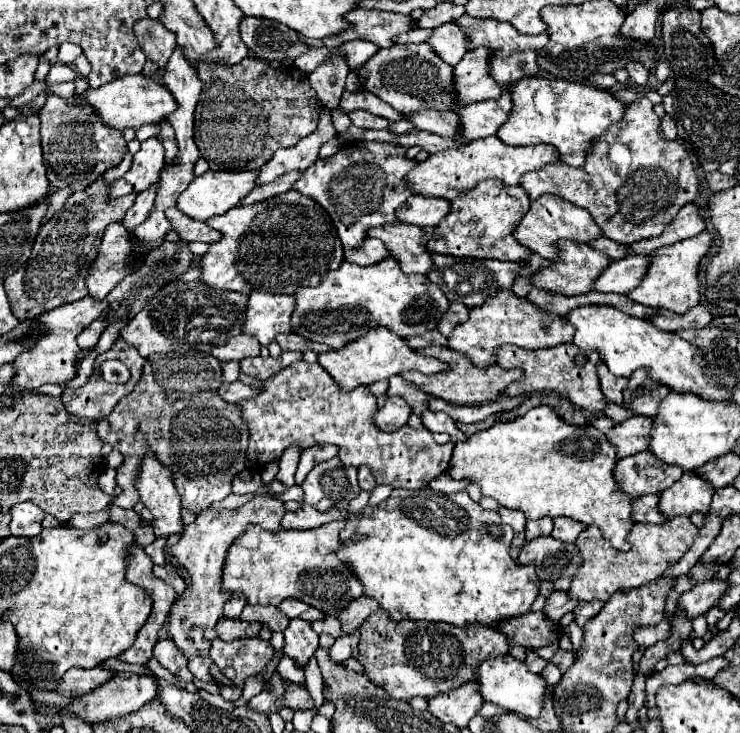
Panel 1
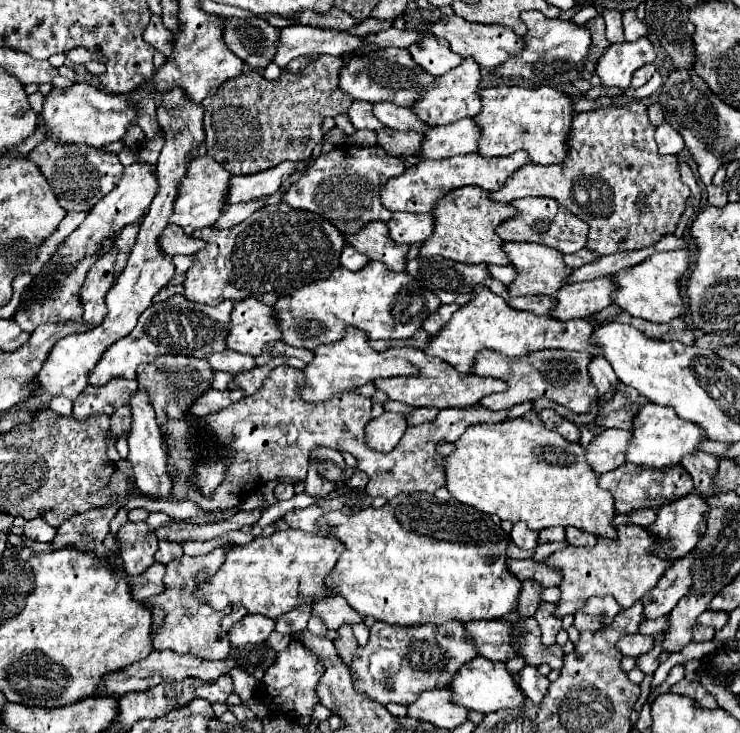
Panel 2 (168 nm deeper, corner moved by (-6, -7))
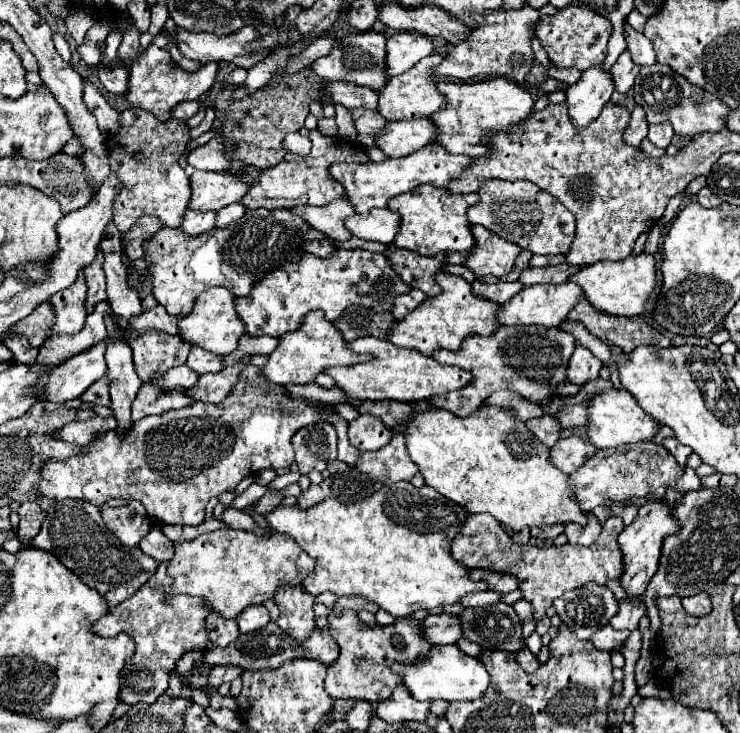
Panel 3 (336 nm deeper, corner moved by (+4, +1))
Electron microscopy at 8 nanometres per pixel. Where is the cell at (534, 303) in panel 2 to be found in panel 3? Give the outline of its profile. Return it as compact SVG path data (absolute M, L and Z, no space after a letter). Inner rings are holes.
M480 279L472 281L472 293L476 297L494 301L494 303L506 303L510 301L520 289L524 289L524 285L520 281L496 281L496 283L484 283Z

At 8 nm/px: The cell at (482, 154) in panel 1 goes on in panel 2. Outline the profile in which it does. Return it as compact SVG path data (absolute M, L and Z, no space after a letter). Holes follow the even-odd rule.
M516 151L514 155L506 157L482 157L480 153L466 153L466 155L456 155L450 159L422 159L414 167L406 169L400 177L390 179L382 187L382 205L390 211L412 211L412 213L428 213L434 209L434 205L450 193L450 189L458 189L464 185L478 185L486 191L498 191L506 183L506 179L516 173L522 165L528 165L530 155Z

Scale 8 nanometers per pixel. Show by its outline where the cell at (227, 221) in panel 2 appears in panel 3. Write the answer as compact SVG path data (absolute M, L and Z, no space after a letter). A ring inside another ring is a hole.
M186 211L184 213L184 221L180 223L180 231L184 231L186 235L202 235L208 229L214 227L216 221L216 213L214 211Z

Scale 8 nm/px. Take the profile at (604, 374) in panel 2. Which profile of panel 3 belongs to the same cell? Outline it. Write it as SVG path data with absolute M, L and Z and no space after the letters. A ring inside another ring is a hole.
M576 343L576 349L568 361L568 369L566 369L566 375L572 383L576 385L582 385L586 381L592 381L598 377L598 371L600 371L602 363L586 349L582 347L580 343Z

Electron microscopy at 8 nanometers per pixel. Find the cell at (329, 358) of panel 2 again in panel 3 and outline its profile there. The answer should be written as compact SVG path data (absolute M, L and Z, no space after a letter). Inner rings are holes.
M312 311L304 317L304 325L292 333L284 333L284 337L278 337L278 347L268 355L268 363L262 367L262 375L268 379L268 383L276 385L290 385L290 383L312 383L318 373L322 373L324 367L332 365L356 365L370 361L368 355L356 355L346 347L346 341L342 339L342 333L324 319L324 313Z

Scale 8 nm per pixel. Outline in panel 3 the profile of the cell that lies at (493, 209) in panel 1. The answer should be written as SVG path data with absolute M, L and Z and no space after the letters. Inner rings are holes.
M420 185L412 193L404 193L396 197L396 201L388 201L388 209L400 215L400 231L394 237L394 245L420 255L470 251L474 247L474 237L470 233L466 209L476 205L478 201L480 197L476 193L454 195L448 189L432 185Z

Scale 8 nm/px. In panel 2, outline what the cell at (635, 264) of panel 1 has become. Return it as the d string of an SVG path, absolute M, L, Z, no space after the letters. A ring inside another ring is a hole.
M612 277L568 283L556 295L558 303L552 317L560 321L586 319L592 313L608 307L614 301L616 291L618 291L618 285L612 281Z

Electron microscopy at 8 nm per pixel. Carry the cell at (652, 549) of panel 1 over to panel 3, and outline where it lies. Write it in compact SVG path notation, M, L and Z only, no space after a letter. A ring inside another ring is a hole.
M488 513L480 515L468 515L464 521L462 531L456 539L452 539L450 555L466 565L468 569L488 569L496 573L508 573L520 579L518 589L522 591L522 599L532 603L532 617L540 621L546 615L546 609L552 605L554 599L558 599L564 591L576 589L586 585L588 581L596 581L600 585L606 585L608 579L620 579L622 575L622 553L618 549L616 537L620 535L624 523L622 519L610 515L604 525L598 539L588 545L548 545L538 549L536 545L518 545L512 543L510 535L502 529L502 525Z

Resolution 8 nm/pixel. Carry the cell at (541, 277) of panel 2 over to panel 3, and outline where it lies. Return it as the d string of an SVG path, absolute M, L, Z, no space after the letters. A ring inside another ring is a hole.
M470 225L474 235L474 249L470 249L466 261L462 263L468 267L478 279L484 279L488 275L500 279L514 267L514 259L520 253L520 247L516 243L508 243L500 239L496 233L480 227Z

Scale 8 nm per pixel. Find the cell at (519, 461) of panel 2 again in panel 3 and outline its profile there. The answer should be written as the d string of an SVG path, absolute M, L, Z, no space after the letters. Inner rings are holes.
M482 405L480 409L476 409L476 411L474 411L472 415L468 415L468 417L456 417L456 415L452 415L452 413L444 411L444 409L414 413L414 415L408 419L406 427L404 427L404 435L406 435L406 449L408 449L410 457L412 457L412 461L418 465L418 471L422 473L424 483L426 483L428 487L436 489L440 495L448 497L450 501L456 501L458 505L462 505L468 513L490 513L490 515L494 515L502 525L508 525L508 527L512 527L514 531L520 531L520 529L524 529L524 527L540 527L540 525L554 525L554 523L562 523L562 525L564 525L564 523L580 523L580 525L584 525L584 521L586 521L586 515L580 511L576 499L572 497L572 493L570 493L570 489L568 489L568 477L566 477L560 469L556 469L554 465L548 463L548 447L546 447L542 441L538 441L536 435L530 433L530 429L528 429L524 423L516 421L516 419L514 419L514 413L508 411L508 409L500 409L500 407L494 407L494 405Z

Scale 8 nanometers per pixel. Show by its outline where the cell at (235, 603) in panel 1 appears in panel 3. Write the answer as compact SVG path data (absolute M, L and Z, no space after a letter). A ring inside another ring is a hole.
M214 611L206 617L206 629L208 629L210 641L214 645L218 645L218 647L230 645L240 635L238 625L236 625L236 619L224 619L224 617L216 615Z

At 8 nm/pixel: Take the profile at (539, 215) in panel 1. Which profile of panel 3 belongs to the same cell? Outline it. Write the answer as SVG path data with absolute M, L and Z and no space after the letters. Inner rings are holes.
M488 179L480 183L480 201L468 209L468 221L494 231L498 237L522 245L538 255L566 255L576 233L576 219L556 197L532 185L530 181Z

